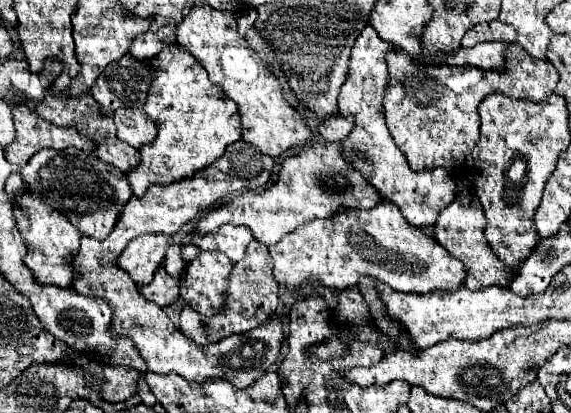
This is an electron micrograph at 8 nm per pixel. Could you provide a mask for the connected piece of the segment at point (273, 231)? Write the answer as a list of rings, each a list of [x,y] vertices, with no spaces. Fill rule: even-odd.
[[[327,142],[327,144],[313,144],[307,150],[301,150],[297,156],[289,156],[283,160],[279,178],[275,184],[267,186],[263,192],[245,192],[237,198],[233,198],[229,204],[211,210],[199,224],[199,234],[207,234],[215,230],[221,224],[233,224],[233,226],[247,226],[253,232],[253,238],[263,242],[265,246],[277,244],[285,234],[293,232],[299,224],[305,224],[309,220],[317,218],[329,218],[337,208],[373,208],[377,206],[381,196],[357,174],[355,170],[349,170],[345,166],[345,160],[341,158],[341,144]],[[329,174],[343,174],[349,178],[351,186],[343,194],[331,194],[331,190],[325,190],[319,182],[329,178]]]

